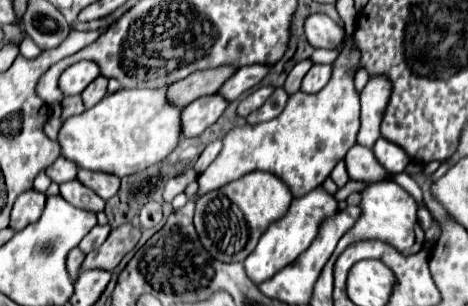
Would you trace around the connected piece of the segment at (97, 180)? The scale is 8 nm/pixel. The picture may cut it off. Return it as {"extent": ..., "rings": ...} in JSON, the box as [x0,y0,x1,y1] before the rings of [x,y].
{"extent":[78,169,120,201],"rings":[[[80,169],[78,179],[80,179],[80,183],[84,183],[92,191],[96,191],[104,201],[114,197],[120,189],[120,179],[116,175],[108,175],[108,173],[94,173],[88,169]]]}

